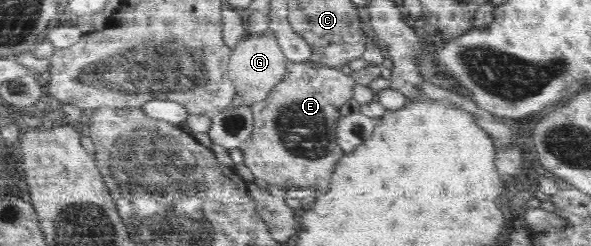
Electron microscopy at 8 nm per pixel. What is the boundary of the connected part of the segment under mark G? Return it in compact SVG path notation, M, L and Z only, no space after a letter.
M267 32L261 36L247 35L232 48L228 58L229 77L234 82L236 93L244 100L244 104L252 105L263 100L285 75L285 55L275 39L275 35Z

